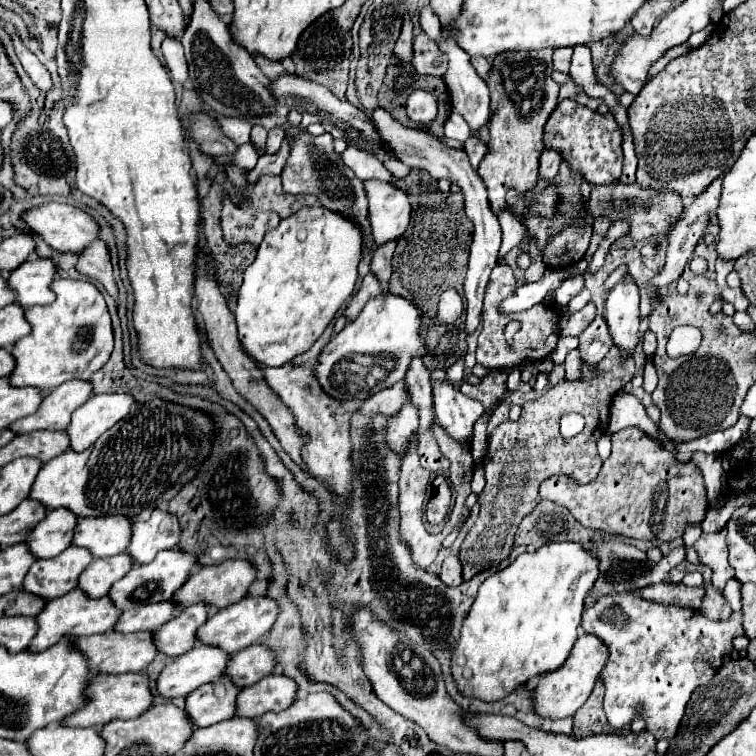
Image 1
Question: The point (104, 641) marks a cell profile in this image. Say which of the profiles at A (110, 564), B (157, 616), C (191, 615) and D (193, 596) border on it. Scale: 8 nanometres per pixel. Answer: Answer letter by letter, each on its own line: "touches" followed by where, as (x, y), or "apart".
A: apart
B: touches (133, 631)
C: touches (156, 643)
D: apart

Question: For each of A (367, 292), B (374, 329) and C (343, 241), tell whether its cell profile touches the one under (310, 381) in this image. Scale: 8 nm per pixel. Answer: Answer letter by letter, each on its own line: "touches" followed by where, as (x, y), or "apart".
A: apart
B: touches (323, 388)
C: touches (276, 366)

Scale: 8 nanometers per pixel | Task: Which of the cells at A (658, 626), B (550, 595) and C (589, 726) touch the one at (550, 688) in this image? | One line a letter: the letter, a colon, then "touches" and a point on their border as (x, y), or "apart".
A: touches (606, 646)
B: touches (564, 661)
C: touches (588, 697)

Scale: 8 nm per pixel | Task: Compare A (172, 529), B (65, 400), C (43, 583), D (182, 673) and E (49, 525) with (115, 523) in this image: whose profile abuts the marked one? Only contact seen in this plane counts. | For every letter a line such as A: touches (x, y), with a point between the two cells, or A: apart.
A: touches (131, 537)
B: apart
C: touches (84, 547)
D: apart
E: touches (74, 530)

